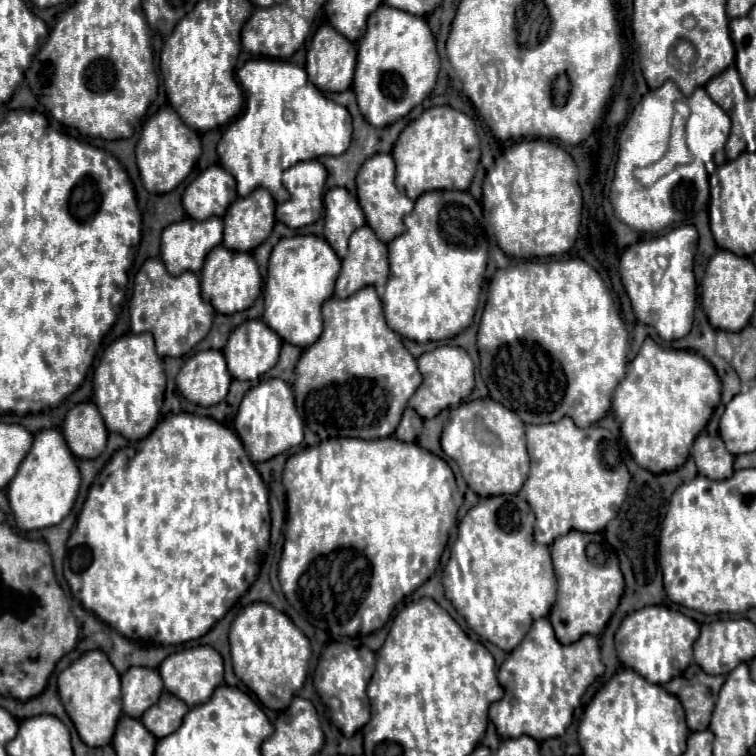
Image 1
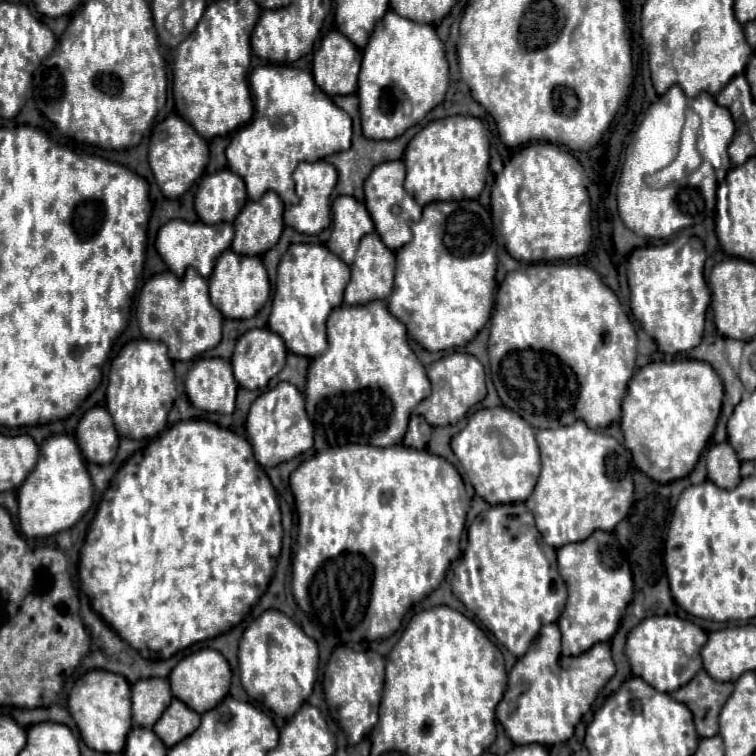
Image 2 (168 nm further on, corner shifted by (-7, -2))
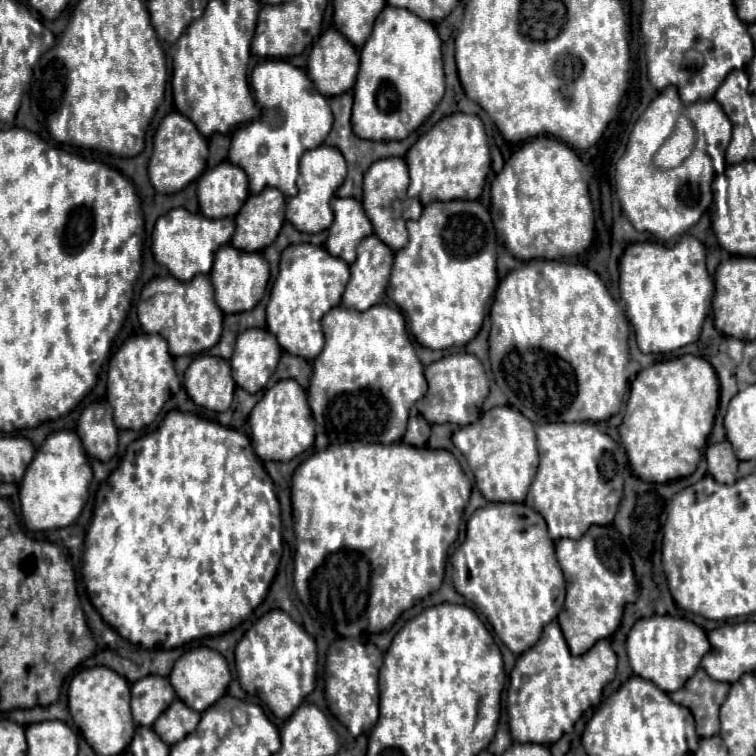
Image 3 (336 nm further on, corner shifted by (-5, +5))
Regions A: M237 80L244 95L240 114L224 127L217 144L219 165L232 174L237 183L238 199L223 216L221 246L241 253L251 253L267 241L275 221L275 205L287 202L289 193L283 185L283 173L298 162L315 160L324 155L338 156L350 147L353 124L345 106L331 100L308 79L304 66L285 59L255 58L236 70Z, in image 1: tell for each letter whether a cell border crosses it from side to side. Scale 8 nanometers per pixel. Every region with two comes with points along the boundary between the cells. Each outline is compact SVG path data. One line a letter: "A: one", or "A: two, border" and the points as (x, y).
A: two, border (239, 197), (246, 195), (256, 187), (262, 186), (271, 193), (276, 203)

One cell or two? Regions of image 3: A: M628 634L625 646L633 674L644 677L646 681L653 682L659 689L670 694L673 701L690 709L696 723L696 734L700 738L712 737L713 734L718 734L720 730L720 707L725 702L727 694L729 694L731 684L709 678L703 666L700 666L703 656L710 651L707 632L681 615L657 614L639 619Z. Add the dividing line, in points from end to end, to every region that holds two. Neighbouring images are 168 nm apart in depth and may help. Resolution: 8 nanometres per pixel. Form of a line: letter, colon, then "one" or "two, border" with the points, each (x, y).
A: two, border (699, 665), (696, 671), (683, 684), (669, 693)

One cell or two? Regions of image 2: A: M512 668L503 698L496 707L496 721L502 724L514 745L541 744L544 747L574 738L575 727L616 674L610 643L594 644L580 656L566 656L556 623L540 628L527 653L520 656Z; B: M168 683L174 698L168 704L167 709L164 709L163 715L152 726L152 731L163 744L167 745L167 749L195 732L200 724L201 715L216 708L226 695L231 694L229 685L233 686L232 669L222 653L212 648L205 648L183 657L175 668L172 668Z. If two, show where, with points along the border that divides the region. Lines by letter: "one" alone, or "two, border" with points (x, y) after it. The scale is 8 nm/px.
A: one
B: two, border (174, 697), (180, 699), (200, 715)

